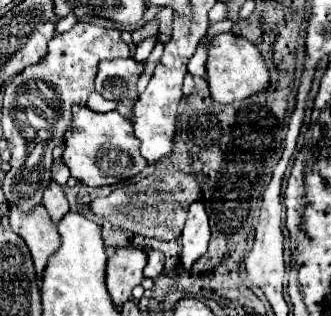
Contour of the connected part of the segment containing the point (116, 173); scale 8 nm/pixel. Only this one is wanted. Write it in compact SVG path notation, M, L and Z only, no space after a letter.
M72 107L72 131L66 135L66 149L64 149L62 159L68 165L72 177L76 177L78 181L82 181L88 187L124 183L124 181L136 177L148 165L146 159L140 155L140 141L136 139L134 131L132 131L132 123L126 117L122 117L118 111L94 113L88 107Z

